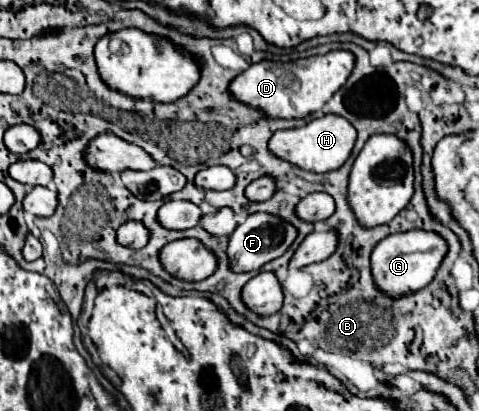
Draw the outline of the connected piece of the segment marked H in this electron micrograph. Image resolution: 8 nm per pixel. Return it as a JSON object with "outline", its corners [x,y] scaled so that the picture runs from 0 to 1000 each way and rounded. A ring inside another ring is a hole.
{"outline":[[[685,277],[685,282],[672,282],[672,287],[643,297],[630,311],[605,311],[605,316],[572,321],[564,345],[559,345],[559,365],[572,380],[622,404],[626,414],[668,423],[668,418],[689,418],[689,414],[710,409],[727,389],[739,345],[743,345],[739,307],[714,282]]]}

